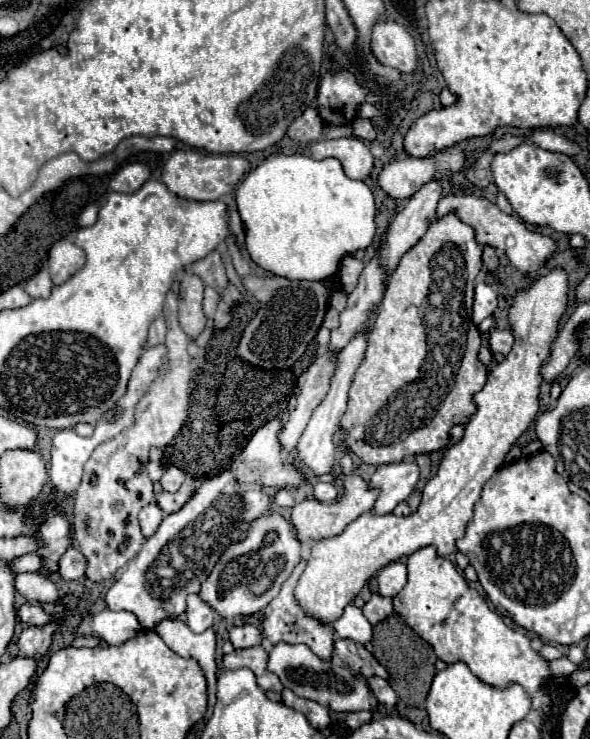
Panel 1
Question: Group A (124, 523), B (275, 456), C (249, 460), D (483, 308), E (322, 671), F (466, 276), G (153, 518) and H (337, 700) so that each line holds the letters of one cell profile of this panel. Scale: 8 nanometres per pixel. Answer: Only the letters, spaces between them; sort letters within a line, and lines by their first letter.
A
B C
D
E H
F
G

